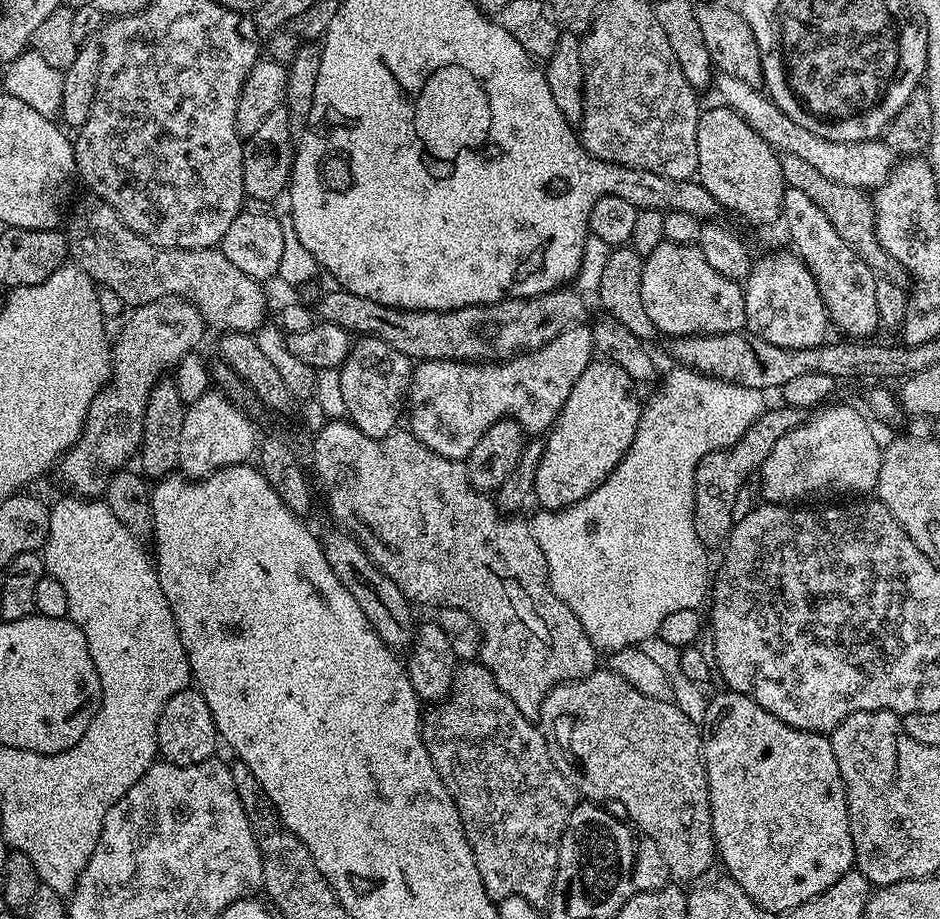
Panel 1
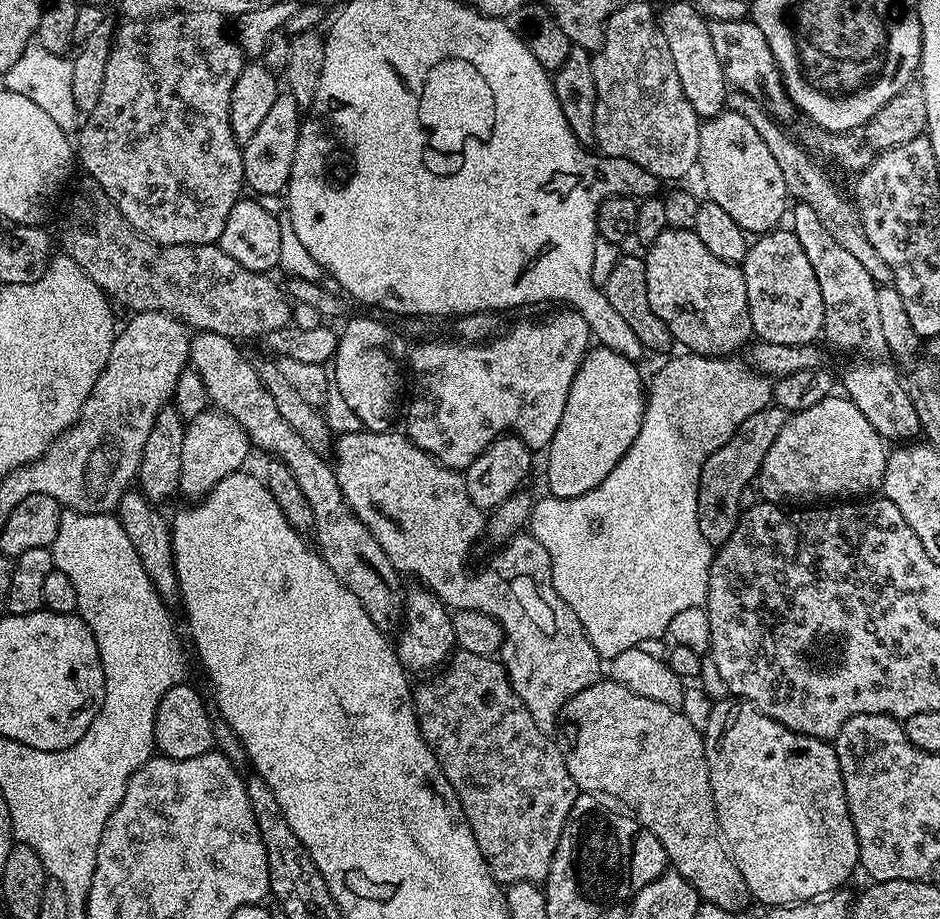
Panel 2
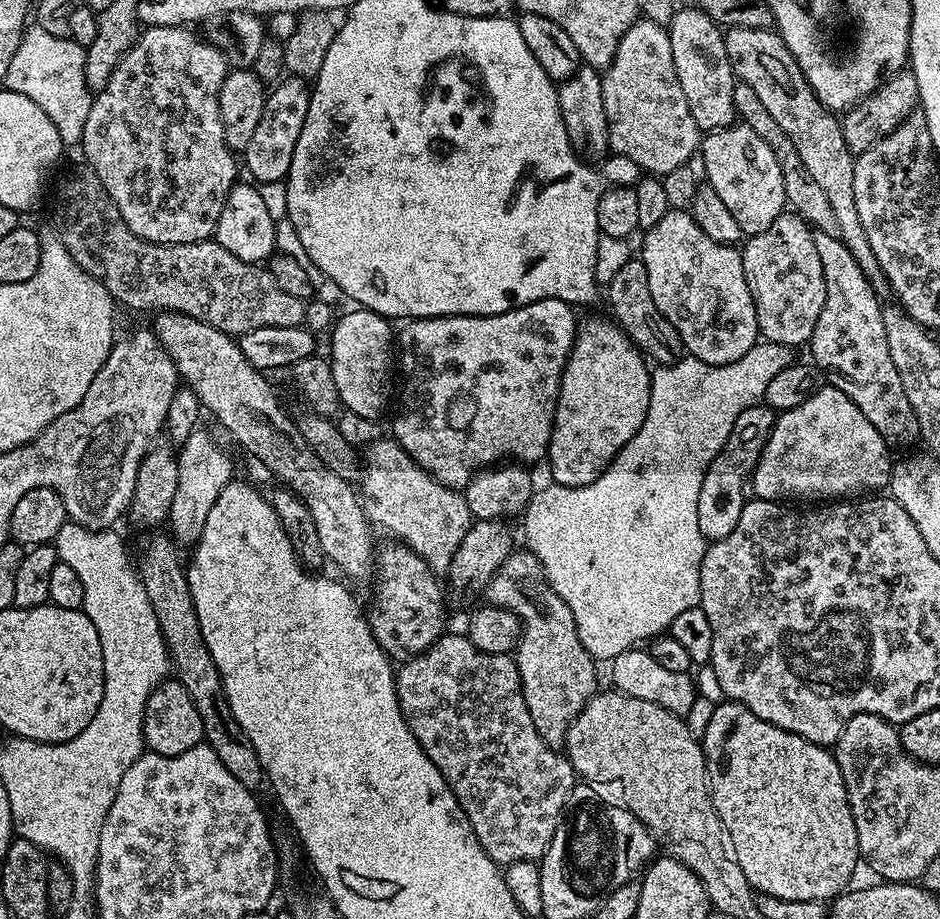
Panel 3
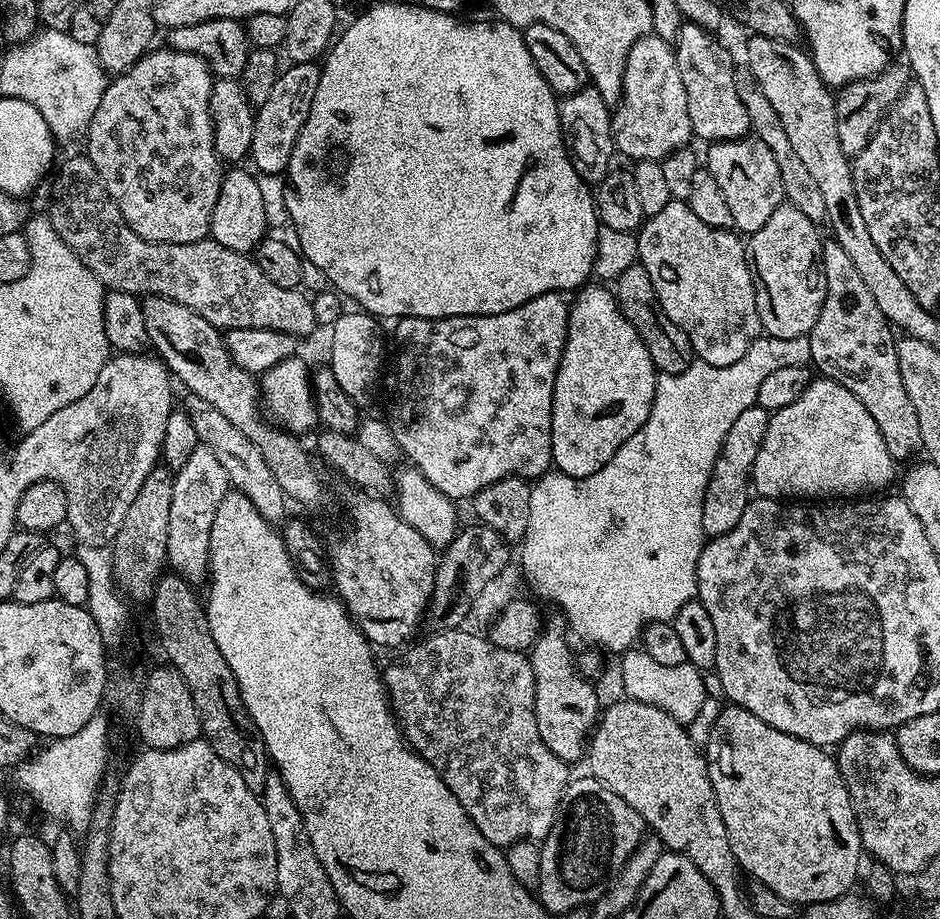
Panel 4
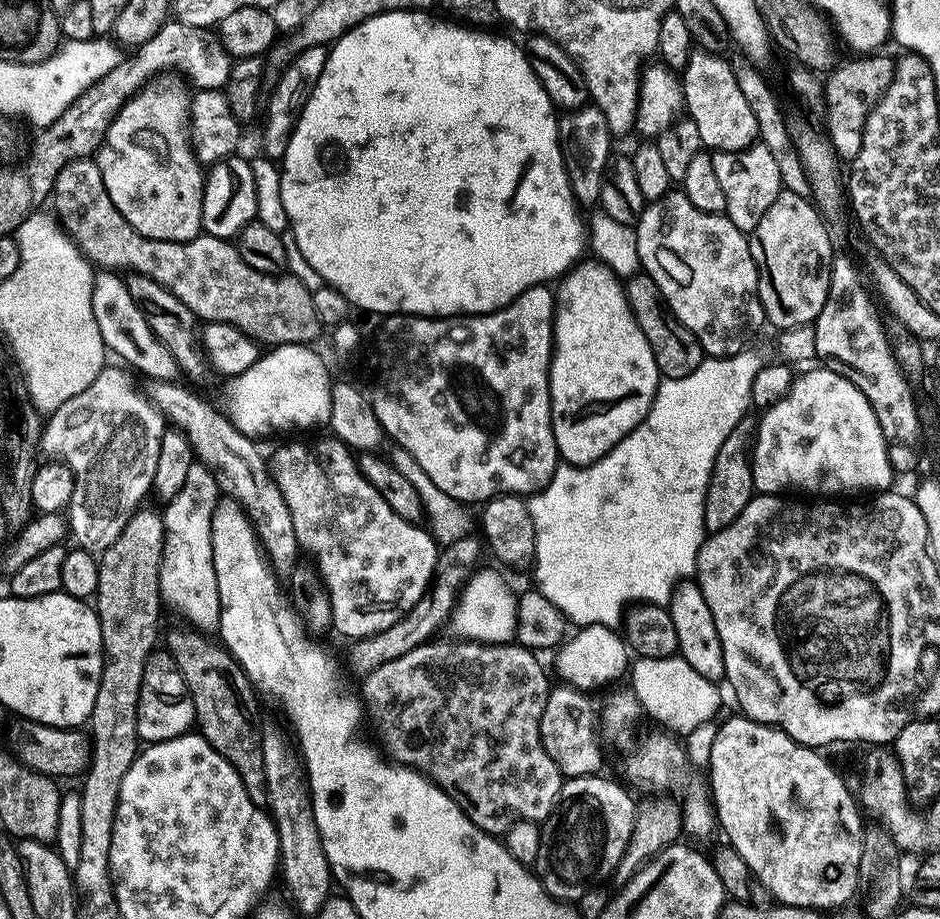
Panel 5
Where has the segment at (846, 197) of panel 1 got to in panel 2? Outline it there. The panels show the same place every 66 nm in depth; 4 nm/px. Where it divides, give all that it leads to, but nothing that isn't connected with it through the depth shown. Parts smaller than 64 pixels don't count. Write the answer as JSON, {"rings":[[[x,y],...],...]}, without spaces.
{"rings":[[[735,90],[729,91],[726,101],[727,111],[742,114],[754,130],[758,130],[758,135],[762,137],[762,142],[766,142],[766,147],[770,149],[770,154],[774,154],[774,159],[778,161],[778,166],[782,170],[782,178],[786,178],[786,190],[793,201],[810,206],[818,213],[818,218],[822,218],[826,230],[830,230],[832,237],[845,248],[850,255],[857,260],[865,270],[870,273],[870,278],[879,285],[892,284],[892,271],[886,262],[882,262],[878,250],[870,243],[870,238],[866,238],[866,230],[860,221],[860,214],[856,210],[855,203],[848,200],[836,189],[834,181],[830,180],[826,173],[808,157],[809,149],[804,149],[802,145],[795,144],[786,133],[776,118],[768,111],[767,107],[757,97],[747,96],[745,92]]]}

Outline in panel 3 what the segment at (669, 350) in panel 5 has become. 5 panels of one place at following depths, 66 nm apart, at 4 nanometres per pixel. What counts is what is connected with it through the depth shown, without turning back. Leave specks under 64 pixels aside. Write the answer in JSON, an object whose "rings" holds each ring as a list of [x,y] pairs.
{"rings":[[[643,259],[628,260],[626,266],[622,266],[622,270],[614,274],[614,278],[610,278],[610,282],[606,285],[606,292],[608,292],[608,304],[612,307],[611,319],[619,324],[624,335],[631,338],[633,344],[649,361],[657,360],[655,363],[663,366],[674,364],[685,355],[684,343],[678,330],[674,330],[674,326],[664,317],[662,310],[654,306]]]}

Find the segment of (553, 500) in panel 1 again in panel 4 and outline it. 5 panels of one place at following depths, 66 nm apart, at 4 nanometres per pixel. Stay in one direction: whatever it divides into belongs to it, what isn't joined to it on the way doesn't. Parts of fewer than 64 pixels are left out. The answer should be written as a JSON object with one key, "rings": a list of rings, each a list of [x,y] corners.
{"rings":[[[589,282],[579,289],[575,293],[576,301],[573,299],[568,309],[568,337],[564,343],[564,353],[558,366],[558,374],[554,382],[554,398],[552,399],[552,462],[555,471],[567,476],[573,476],[576,480],[581,480],[598,470],[602,470],[602,466],[606,466],[606,462],[610,462],[610,458],[614,453],[644,425],[654,402],[656,378],[658,375],[654,362],[650,358],[650,350],[646,350],[638,330],[634,330],[634,326],[630,326],[630,322],[622,314],[622,310],[616,307],[615,295],[609,289],[607,292],[606,289],[599,288],[599,286],[604,286],[601,286],[599,283],[596,283],[596,285],[595,283]]]}

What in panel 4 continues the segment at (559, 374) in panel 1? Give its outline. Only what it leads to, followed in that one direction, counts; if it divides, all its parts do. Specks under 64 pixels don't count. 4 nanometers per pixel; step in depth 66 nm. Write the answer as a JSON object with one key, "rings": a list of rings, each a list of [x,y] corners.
{"rings":[[[547,292],[538,298],[530,298],[522,306],[514,310],[506,310],[502,314],[489,316],[447,316],[441,320],[431,320],[421,316],[402,316],[395,321],[396,329],[390,336],[390,360],[396,367],[392,376],[392,397],[388,400],[386,421],[392,428],[394,438],[407,463],[416,468],[442,494],[446,494],[453,502],[467,501],[477,496],[486,486],[498,482],[507,476],[523,476],[539,478],[553,467],[552,462],[552,399],[554,398],[554,382],[558,374],[560,359],[564,353],[564,343],[568,337],[569,301],[561,293]]]}

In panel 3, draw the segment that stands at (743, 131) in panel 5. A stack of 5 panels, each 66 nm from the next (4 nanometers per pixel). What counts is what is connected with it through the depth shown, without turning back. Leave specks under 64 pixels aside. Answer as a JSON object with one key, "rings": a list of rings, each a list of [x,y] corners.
{"rings":[[[680,6],[666,27],[670,50],[674,50],[674,70],[678,74],[678,86],[682,86],[682,94],[686,94],[686,106],[690,106],[690,114],[694,114],[694,122],[700,127],[701,133],[716,132],[737,123],[734,86],[738,81],[726,54],[721,25],[700,8]]]}

